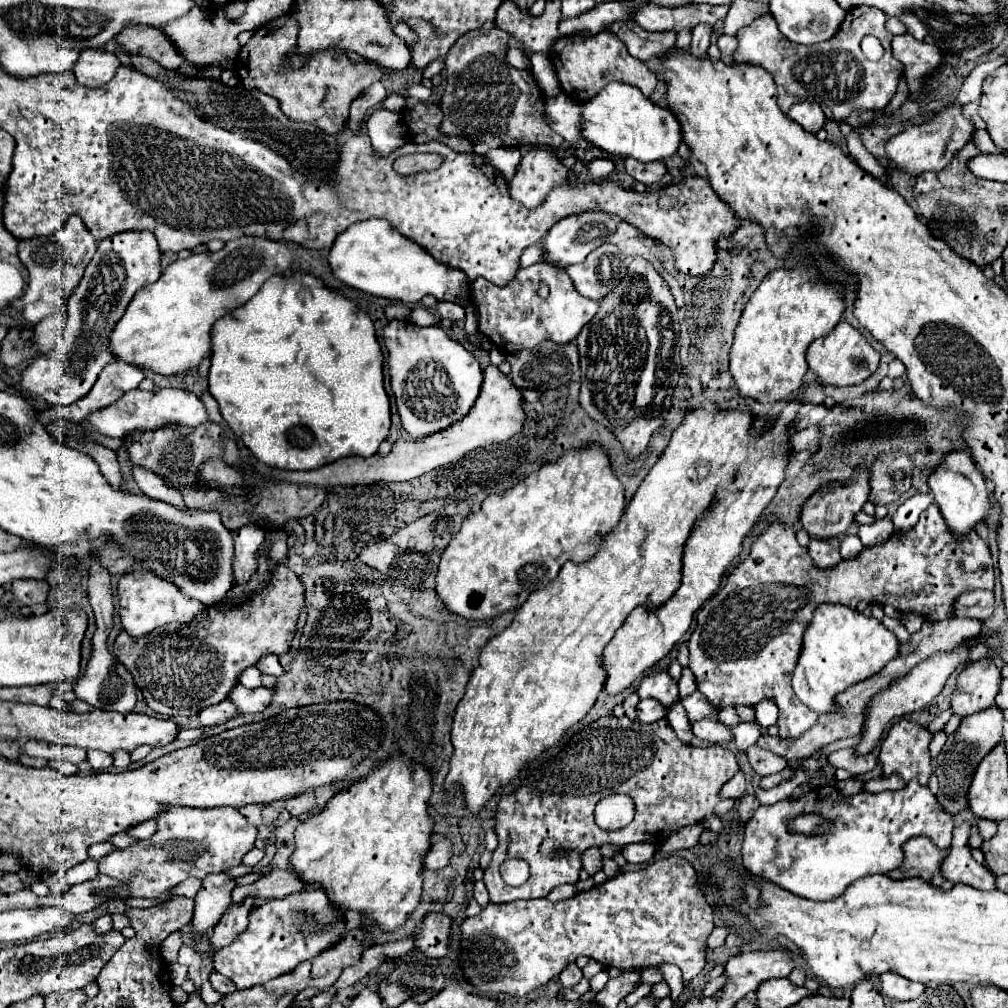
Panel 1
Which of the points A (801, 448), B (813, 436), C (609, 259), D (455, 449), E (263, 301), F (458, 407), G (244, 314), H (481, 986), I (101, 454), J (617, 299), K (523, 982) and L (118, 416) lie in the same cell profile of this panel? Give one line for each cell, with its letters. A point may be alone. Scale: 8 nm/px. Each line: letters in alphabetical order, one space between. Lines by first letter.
A B
C
D
E G
F
H K
I
J
L

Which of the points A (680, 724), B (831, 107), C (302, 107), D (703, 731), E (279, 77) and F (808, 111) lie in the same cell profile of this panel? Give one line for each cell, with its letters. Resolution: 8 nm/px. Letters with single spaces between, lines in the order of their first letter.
A
B
C E
D
F

